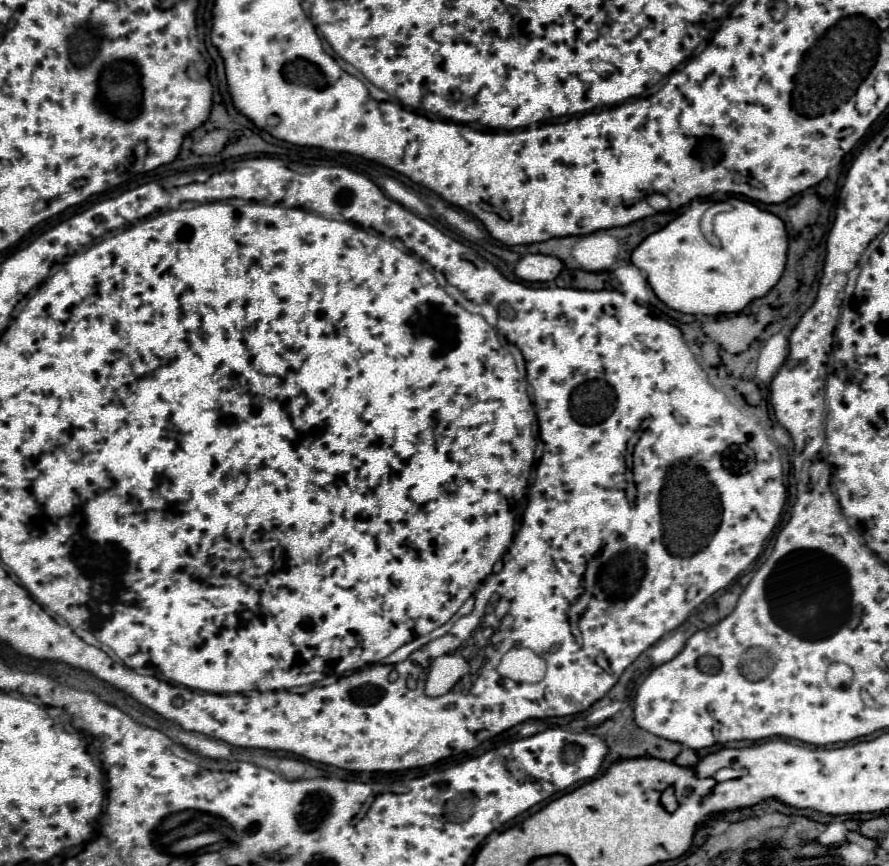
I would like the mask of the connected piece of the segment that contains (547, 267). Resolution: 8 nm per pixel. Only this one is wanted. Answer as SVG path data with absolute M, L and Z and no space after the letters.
M544 254L522 256L514 266L514 274L526 282L552 282L560 274L560 270L562 262L554 256Z

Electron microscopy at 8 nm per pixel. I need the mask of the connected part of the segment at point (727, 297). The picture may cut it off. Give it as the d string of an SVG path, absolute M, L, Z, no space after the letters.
M730 198L730 204L730 212L720 212L714 218L714 234L720 240L720 248L712 246L700 230L702 214L710 202L694 200L676 220L650 234L632 252L632 264L646 274L654 294L666 306L686 314L710 316L740 312L754 298L766 296L780 280L788 250L784 222L748 200Z

